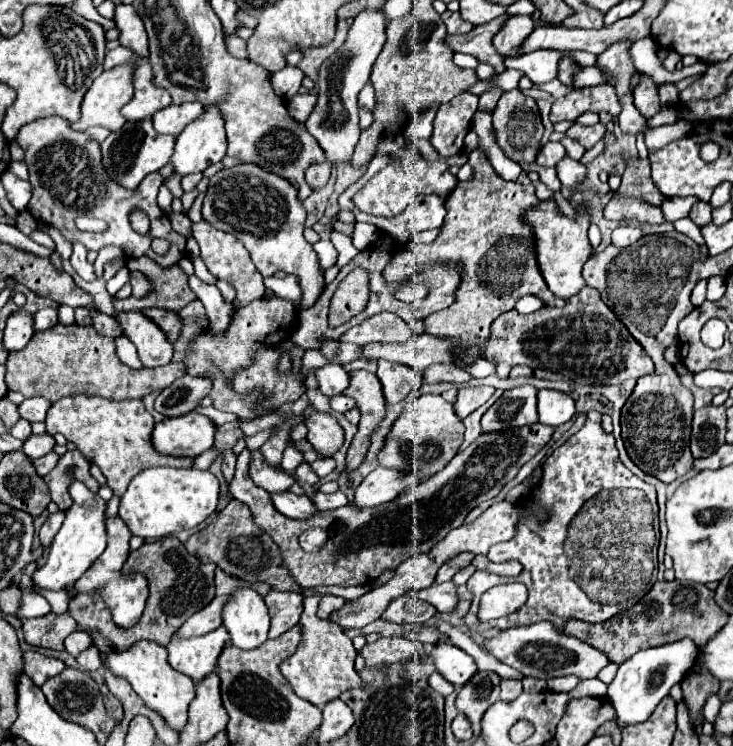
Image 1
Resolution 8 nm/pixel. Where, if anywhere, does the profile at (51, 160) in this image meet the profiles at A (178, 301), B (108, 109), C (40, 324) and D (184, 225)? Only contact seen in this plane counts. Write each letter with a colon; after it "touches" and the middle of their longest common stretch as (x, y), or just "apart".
A: touches (153, 260)
B: touches (75, 129)
C: apart
D: touches (174, 228)

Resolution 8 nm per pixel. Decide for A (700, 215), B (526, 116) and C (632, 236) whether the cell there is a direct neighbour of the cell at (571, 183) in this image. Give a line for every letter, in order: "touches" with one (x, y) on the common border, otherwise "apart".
A: apart
B: apart
C: apart

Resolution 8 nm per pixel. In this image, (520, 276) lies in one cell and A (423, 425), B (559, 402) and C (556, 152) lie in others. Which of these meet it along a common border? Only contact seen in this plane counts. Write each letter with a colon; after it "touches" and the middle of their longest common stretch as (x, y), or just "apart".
A: apart
B: apart
C: apart

